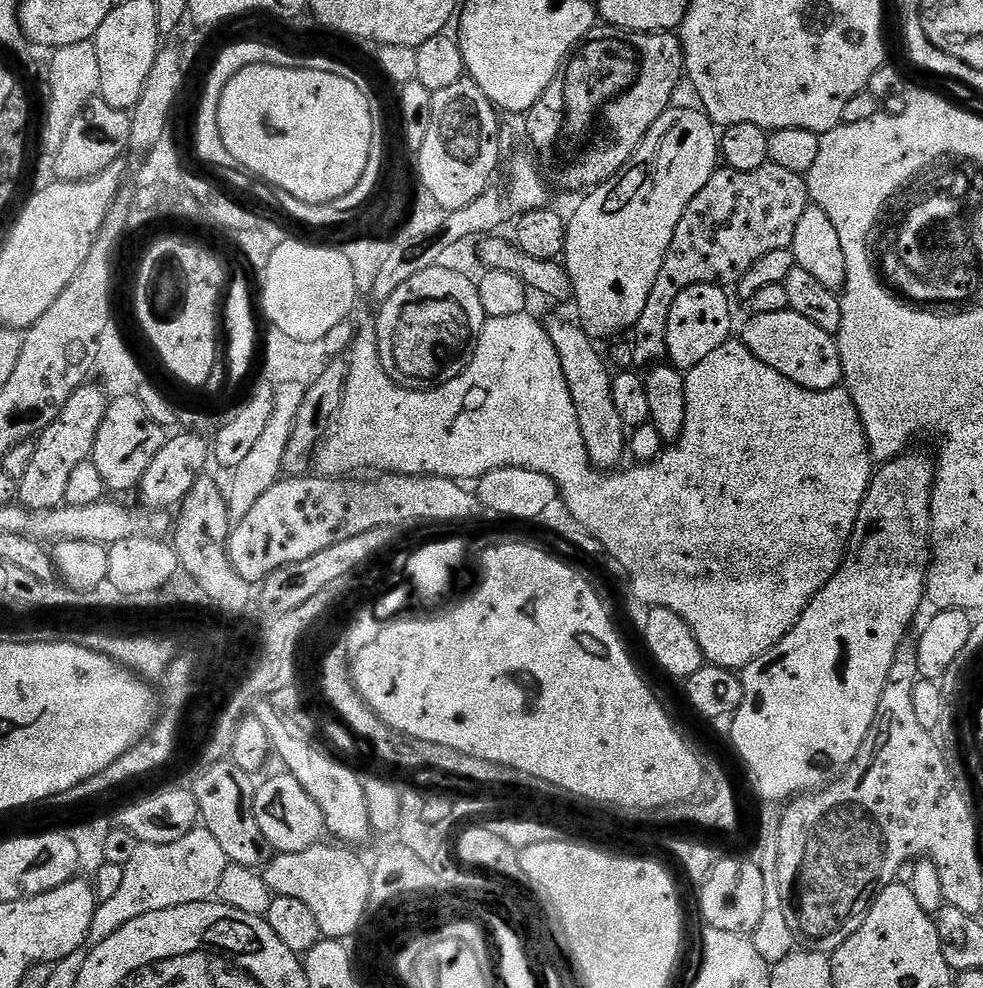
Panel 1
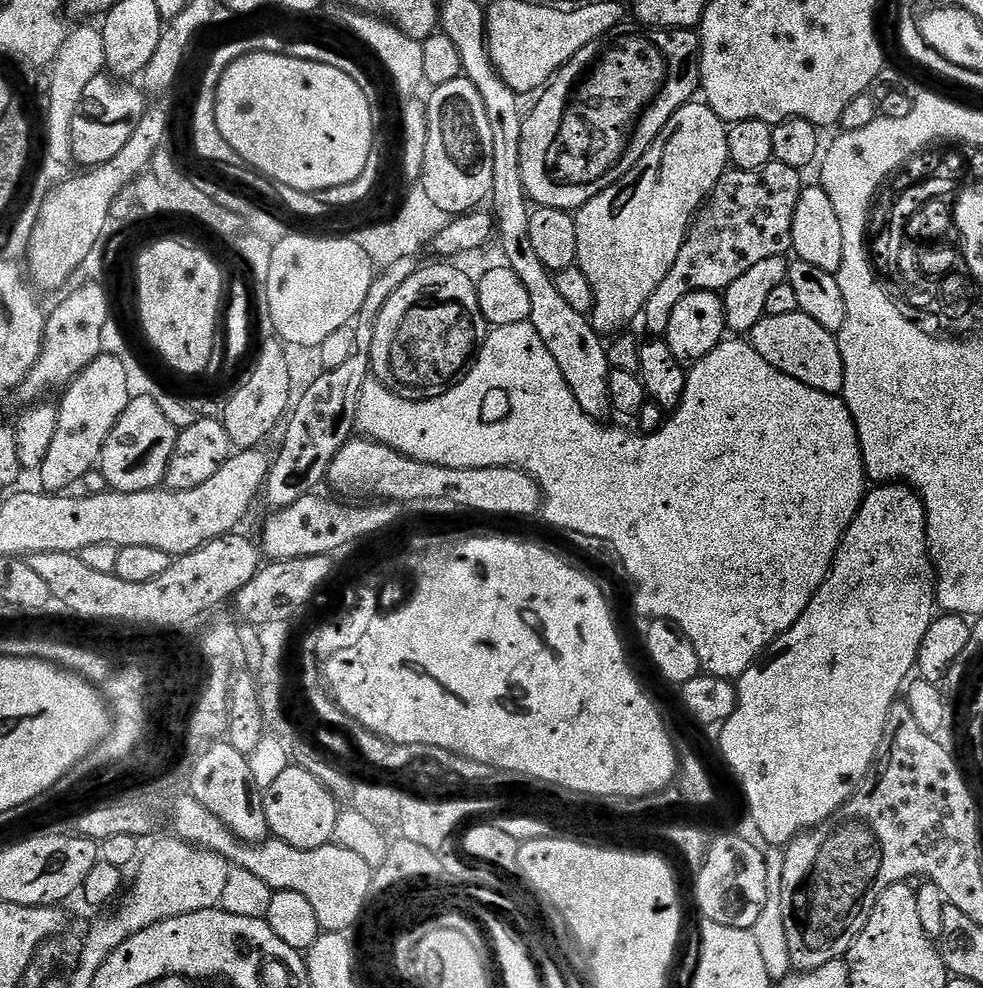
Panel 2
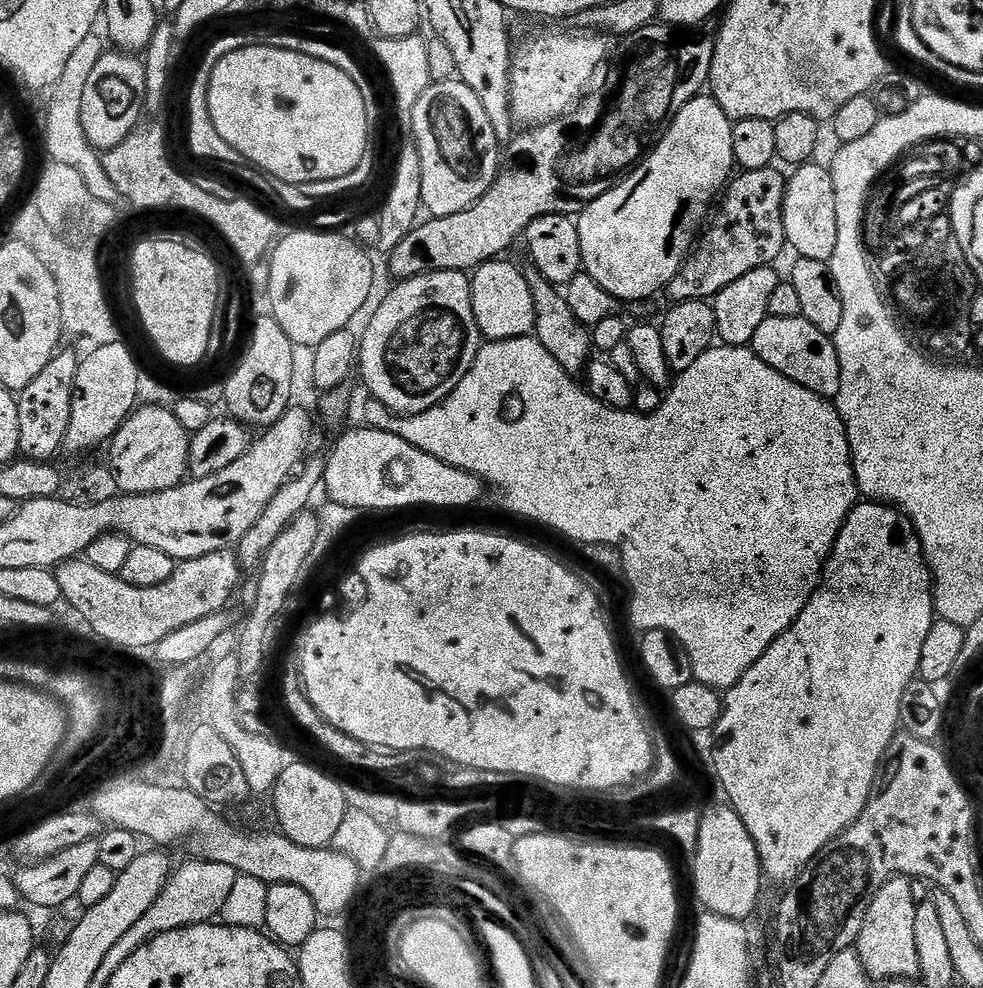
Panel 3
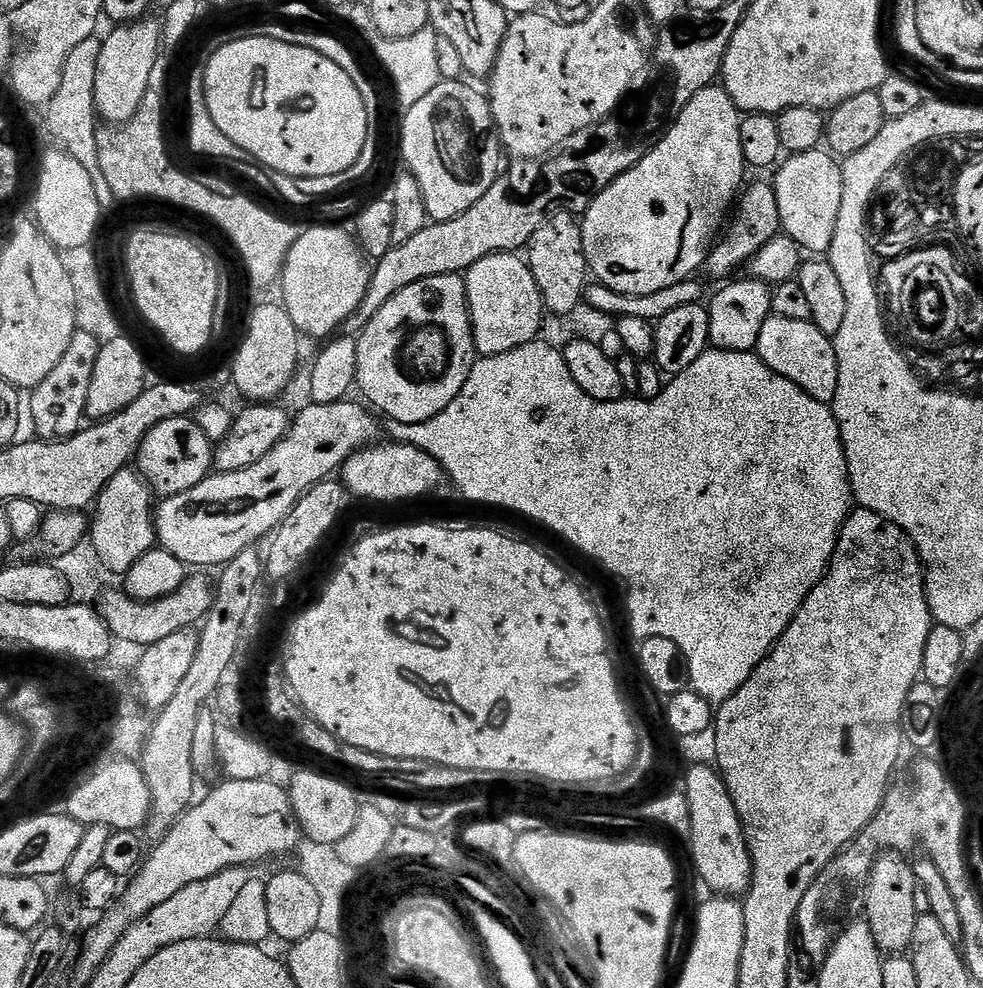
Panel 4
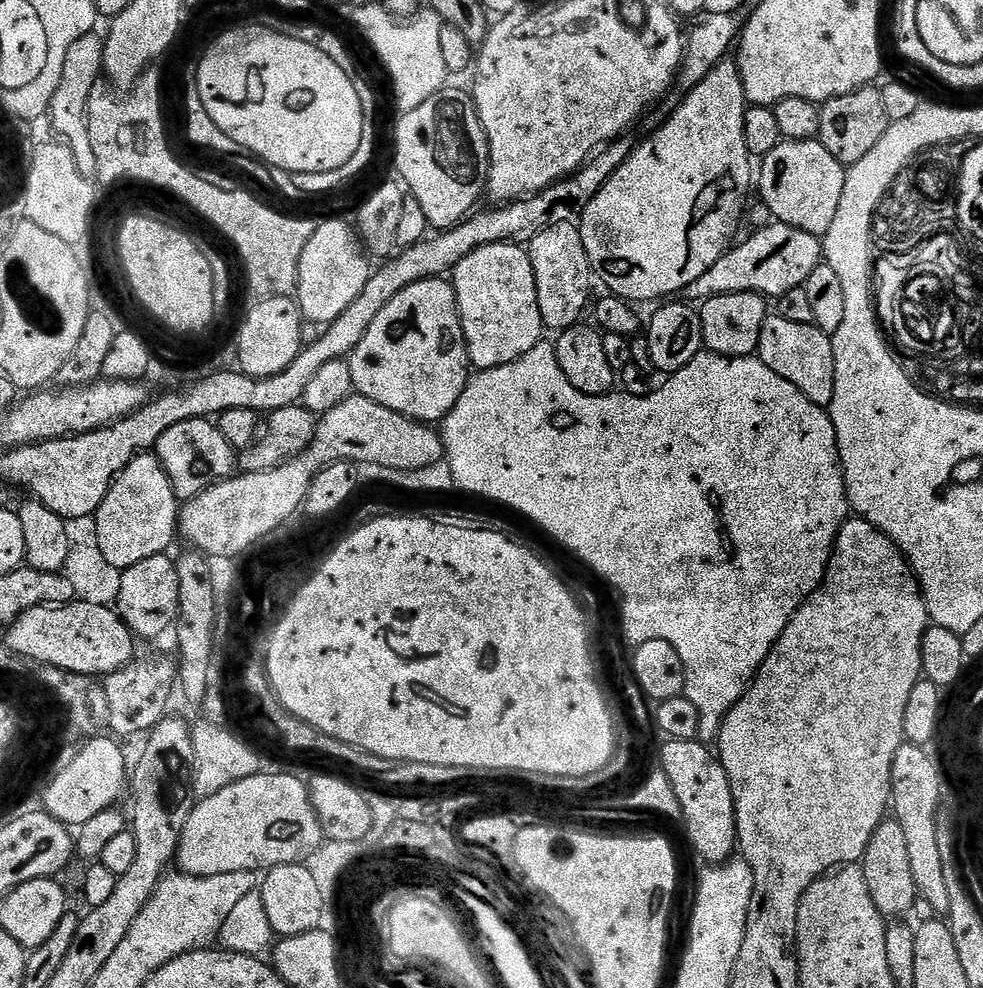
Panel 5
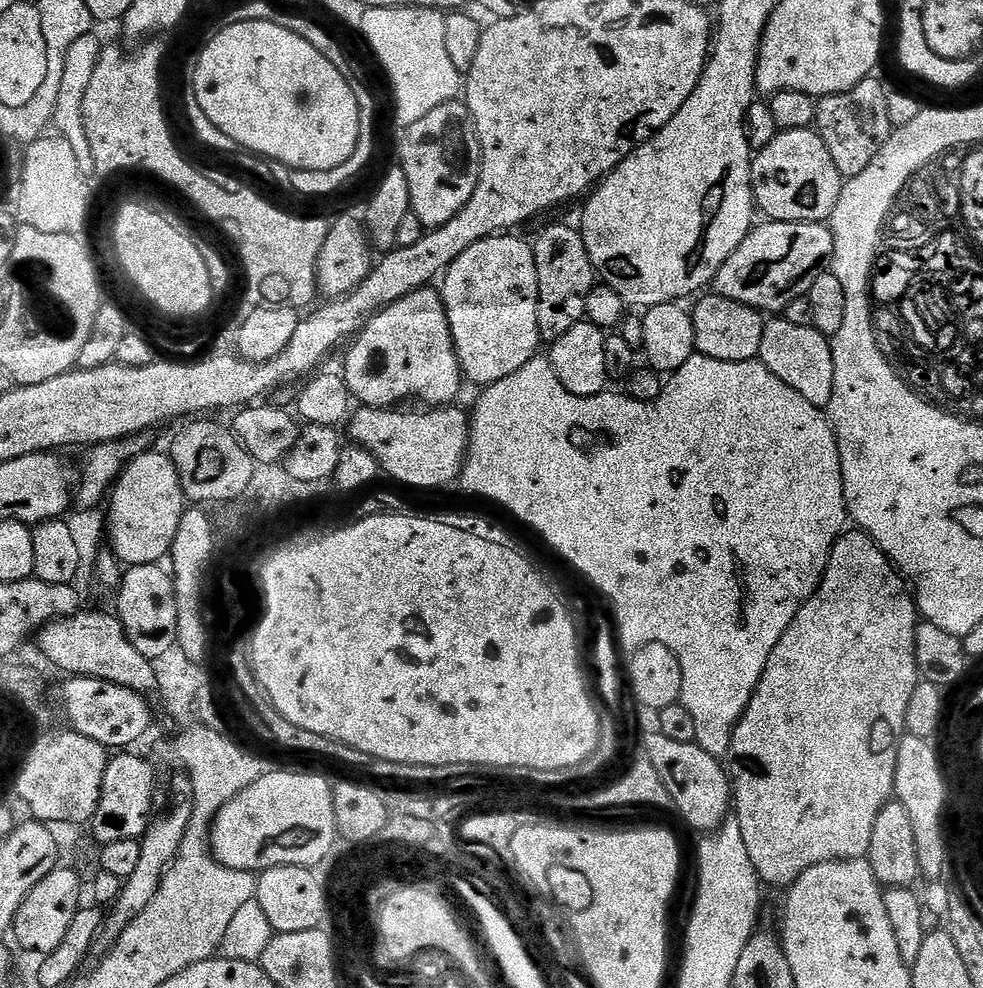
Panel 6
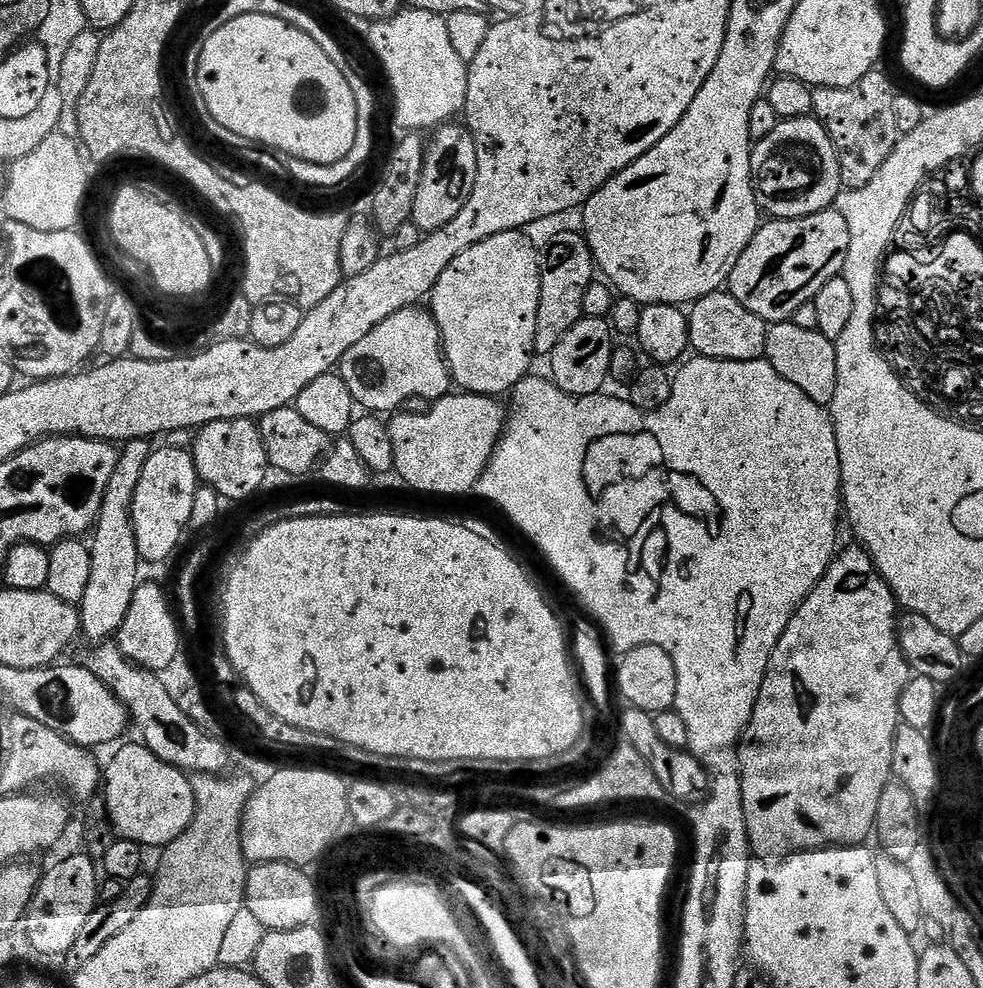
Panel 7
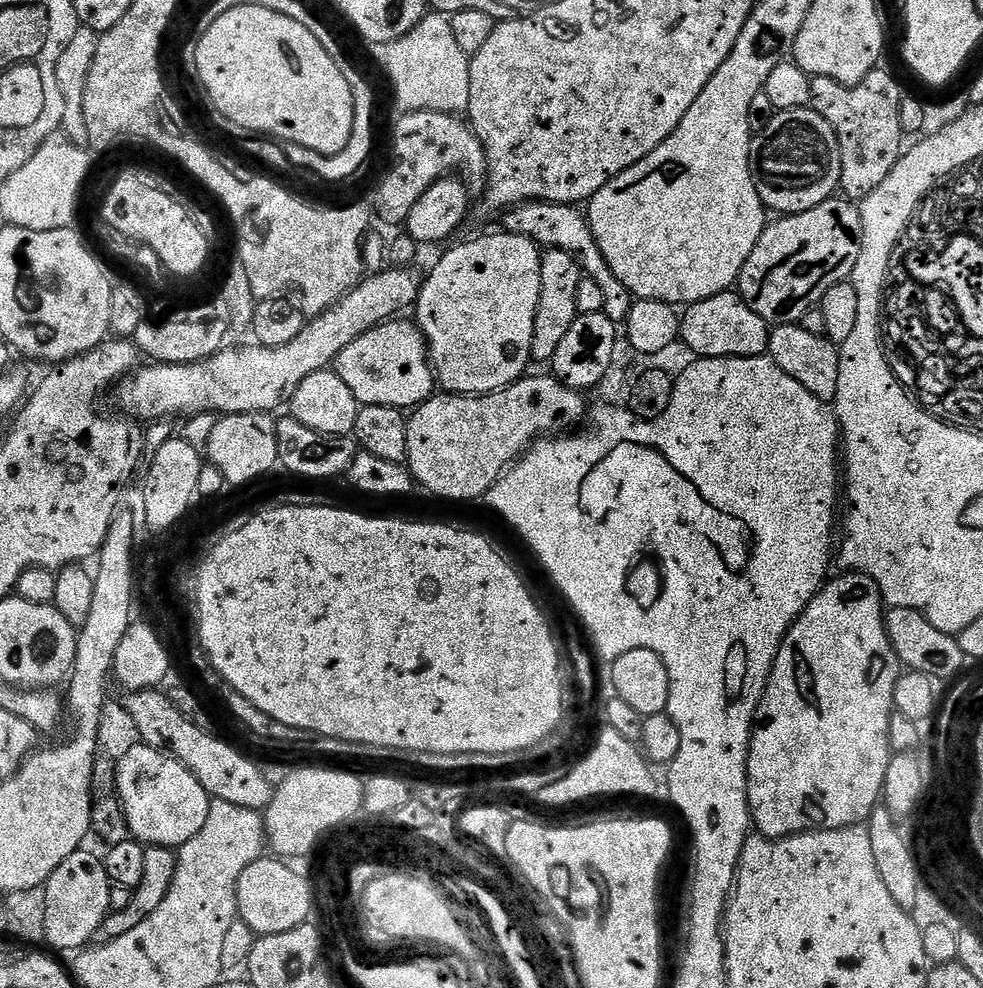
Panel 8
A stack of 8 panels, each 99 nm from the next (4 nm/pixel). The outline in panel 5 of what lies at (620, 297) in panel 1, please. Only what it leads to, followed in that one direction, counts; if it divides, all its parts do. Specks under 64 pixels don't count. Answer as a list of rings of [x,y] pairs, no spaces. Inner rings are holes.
[[[725,58],[721,64],[714,66],[714,70],[710,70],[710,74],[706,74],[706,78],[702,78],[702,82],[698,82],[698,86],[687,89],[685,96],[688,97],[677,106],[676,113],[673,116],[669,115],[664,123],[655,129],[656,133],[649,140],[642,141],[640,145],[637,143],[633,147],[626,162],[622,162],[622,166],[618,166],[618,170],[608,179],[606,186],[602,186],[602,190],[598,190],[598,194],[594,194],[594,198],[578,216],[582,246],[586,246],[586,254],[592,263],[593,273],[598,277],[599,283],[601,280],[608,287],[605,289],[611,295],[620,296],[629,302],[637,302],[636,300],[660,302],[665,298],[675,297],[672,296],[675,292],[683,293],[690,286],[690,282],[702,278],[702,274],[706,274],[706,270],[710,270],[710,266],[714,266],[714,262],[718,262],[718,258],[722,258],[724,253],[733,247],[734,241],[737,239],[736,231],[740,228],[740,219],[743,216],[745,219],[746,216],[746,205],[749,203],[748,191],[751,188],[753,191],[754,188],[754,164],[746,150],[746,138],[744,137],[746,101],[739,63],[735,59]]]

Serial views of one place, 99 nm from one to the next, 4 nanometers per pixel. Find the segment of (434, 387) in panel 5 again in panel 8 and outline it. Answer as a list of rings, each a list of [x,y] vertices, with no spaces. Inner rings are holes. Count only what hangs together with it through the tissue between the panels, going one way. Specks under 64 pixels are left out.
[[[393,318],[359,336],[334,361],[334,371],[350,386],[362,406],[390,406],[415,410],[434,395],[434,373],[428,359],[428,343],[411,319]]]

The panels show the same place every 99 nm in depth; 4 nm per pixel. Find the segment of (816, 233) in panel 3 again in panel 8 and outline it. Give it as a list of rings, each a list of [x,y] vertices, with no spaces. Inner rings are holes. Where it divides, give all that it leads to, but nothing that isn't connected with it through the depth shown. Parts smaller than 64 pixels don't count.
[[[811,106],[777,112],[774,122],[752,137],[750,170],[765,209],[773,208],[776,214],[805,212],[833,199],[840,187],[838,138],[830,122]]]

